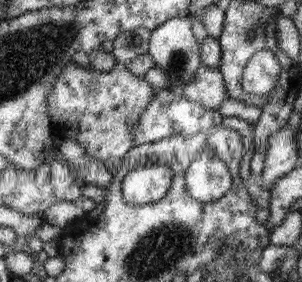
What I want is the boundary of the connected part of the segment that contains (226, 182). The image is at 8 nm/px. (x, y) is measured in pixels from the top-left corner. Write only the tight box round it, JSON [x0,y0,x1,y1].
[186,165,233,202]

